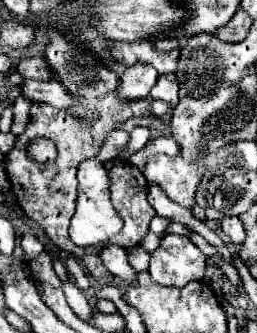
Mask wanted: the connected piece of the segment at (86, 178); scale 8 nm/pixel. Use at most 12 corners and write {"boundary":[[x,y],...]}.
{"boundary":[[114,130],[99,155],[77,167],[69,236],[79,247],[109,243],[123,227],[103,165],[129,134]]}

